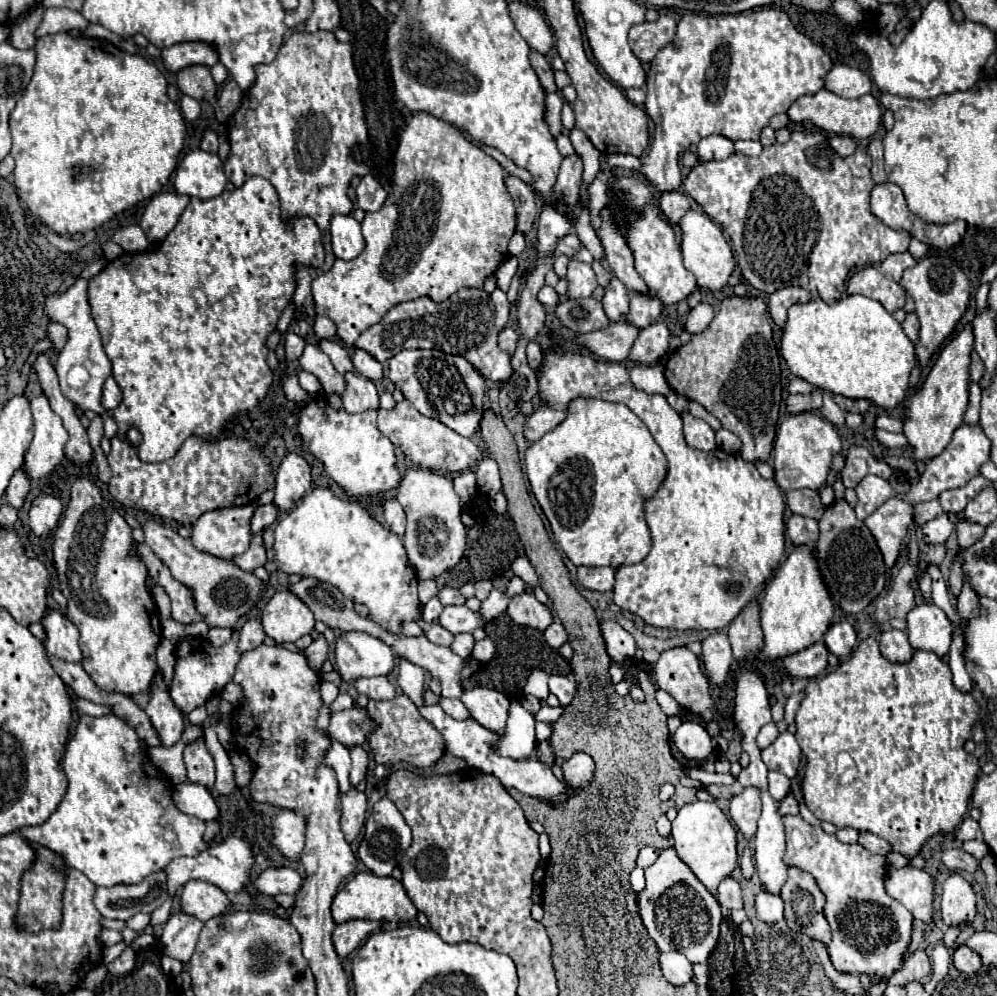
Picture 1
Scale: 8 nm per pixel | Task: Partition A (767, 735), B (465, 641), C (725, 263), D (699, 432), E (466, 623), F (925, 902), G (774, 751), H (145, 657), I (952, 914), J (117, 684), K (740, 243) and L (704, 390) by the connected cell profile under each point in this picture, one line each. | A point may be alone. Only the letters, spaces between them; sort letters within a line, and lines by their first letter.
A
B
C
D
E
F
G
H J
I
K
L

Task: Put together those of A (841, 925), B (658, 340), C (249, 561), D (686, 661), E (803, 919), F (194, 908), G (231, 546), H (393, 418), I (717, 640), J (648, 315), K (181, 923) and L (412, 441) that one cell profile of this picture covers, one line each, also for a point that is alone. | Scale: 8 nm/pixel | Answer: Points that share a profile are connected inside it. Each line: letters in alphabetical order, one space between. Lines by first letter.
A
B
C
D
E
F
G
H L
I
J
K

